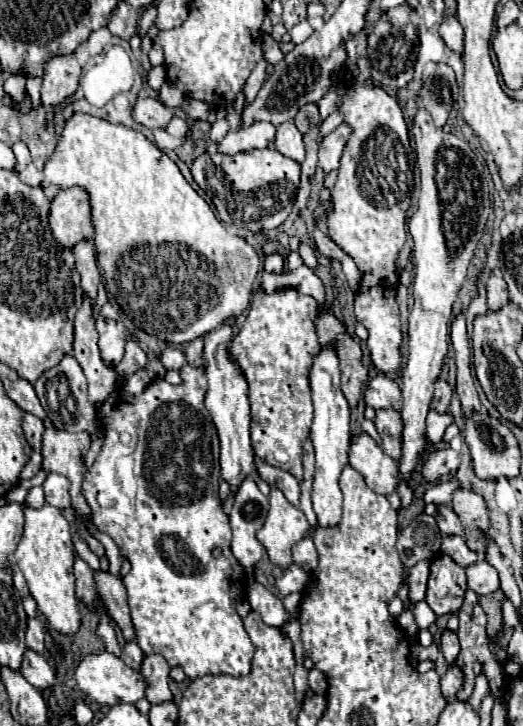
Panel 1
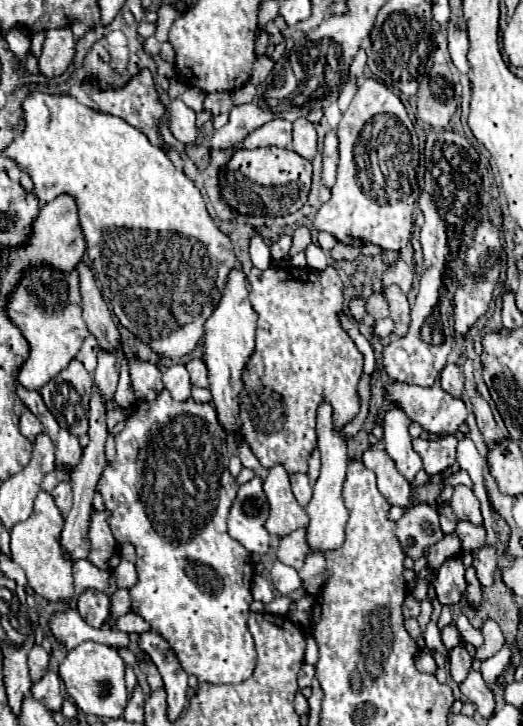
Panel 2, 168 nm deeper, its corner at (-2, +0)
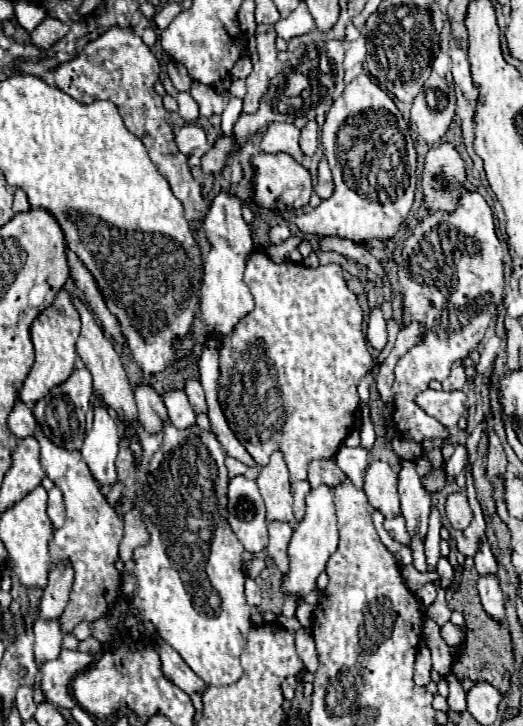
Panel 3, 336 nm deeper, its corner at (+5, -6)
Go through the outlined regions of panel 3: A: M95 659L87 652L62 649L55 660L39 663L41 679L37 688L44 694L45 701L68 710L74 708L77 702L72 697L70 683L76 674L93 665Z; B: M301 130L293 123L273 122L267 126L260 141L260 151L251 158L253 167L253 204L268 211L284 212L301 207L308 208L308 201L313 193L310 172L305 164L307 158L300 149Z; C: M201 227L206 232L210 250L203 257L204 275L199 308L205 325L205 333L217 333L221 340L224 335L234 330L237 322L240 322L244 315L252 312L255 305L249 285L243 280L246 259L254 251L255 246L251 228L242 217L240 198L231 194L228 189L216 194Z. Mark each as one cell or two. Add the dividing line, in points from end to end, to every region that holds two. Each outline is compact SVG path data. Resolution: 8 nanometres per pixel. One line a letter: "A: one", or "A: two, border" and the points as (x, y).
A: one
B: two, border (261, 153), (285, 152), (298, 162), (304, 164)
C: one

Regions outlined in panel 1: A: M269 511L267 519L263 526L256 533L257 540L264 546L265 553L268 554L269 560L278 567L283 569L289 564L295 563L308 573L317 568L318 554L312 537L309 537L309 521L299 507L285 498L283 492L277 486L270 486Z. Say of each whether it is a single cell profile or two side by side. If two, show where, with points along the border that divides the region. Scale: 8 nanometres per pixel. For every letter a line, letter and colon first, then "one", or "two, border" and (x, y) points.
A: two, border (308, 535), (299, 539), (290, 548), (292, 562)

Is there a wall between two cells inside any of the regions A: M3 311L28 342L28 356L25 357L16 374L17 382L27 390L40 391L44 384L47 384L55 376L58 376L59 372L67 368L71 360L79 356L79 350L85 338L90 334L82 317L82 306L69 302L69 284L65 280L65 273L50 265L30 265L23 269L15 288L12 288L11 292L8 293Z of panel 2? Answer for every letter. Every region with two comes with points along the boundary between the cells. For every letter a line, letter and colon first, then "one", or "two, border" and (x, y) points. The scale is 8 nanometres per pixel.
A: one

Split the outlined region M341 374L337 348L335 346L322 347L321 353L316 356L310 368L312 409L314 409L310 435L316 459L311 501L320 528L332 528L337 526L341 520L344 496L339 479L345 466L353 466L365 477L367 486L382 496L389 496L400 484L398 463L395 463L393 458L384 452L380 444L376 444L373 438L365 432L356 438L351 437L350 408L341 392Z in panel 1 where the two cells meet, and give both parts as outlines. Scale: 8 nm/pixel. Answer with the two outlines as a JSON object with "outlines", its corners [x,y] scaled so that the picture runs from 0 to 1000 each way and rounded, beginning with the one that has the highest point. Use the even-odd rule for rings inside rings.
{"outlines":[[[[641,477],[616,478],[593,507],[593,533],[597,543],[598,574],[593,599],[604,632],[595,690],[606,711],[608,726],[635,727],[654,712],[658,683],[648,668],[652,650],[667,640],[665,623],[673,599],[669,594],[669,562],[650,534],[650,492]]],[[[698,595],[673,603],[665,632],[667,640],[698,657],[698,665],[719,680],[740,685],[765,667],[761,638]]]]}

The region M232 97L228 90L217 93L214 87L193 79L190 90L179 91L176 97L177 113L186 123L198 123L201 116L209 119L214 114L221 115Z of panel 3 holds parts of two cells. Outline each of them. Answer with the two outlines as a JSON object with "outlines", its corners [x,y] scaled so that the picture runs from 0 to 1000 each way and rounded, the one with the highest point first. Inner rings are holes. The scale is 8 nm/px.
{"outlines":[[[[371,109],[361,125],[367,135],[379,142],[380,161],[392,160],[396,164],[409,157],[423,158],[426,152],[432,150],[432,145],[436,145],[436,139],[446,134],[436,124],[415,128],[409,120],[394,118],[394,116]]],[[[342,125],[337,138],[340,143],[338,156],[344,157],[342,160],[346,160],[356,169],[379,169],[382,153],[379,142],[367,135],[363,125]]]]}

